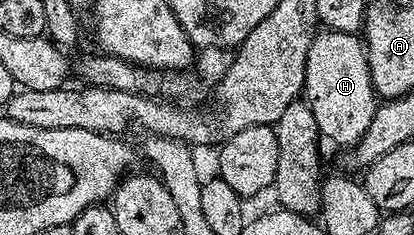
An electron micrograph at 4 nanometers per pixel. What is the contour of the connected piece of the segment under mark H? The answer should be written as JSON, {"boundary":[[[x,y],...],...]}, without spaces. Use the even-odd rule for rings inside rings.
{"boundary":[[[324,29],[313,36],[310,55],[306,55],[306,79],[302,97],[307,101],[310,111],[314,111],[314,119],[318,122],[321,138],[328,140],[329,137],[336,145],[351,147],[358,143],[358,139],[362,139],[362,135],[366,135],[370,127],[370,119],[374,119],[376,114],[378,98],[370,79],[368,50],[357,34]]]}

